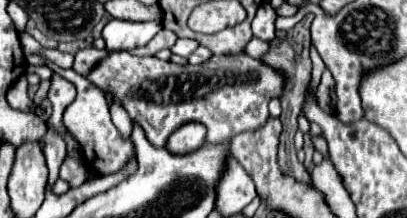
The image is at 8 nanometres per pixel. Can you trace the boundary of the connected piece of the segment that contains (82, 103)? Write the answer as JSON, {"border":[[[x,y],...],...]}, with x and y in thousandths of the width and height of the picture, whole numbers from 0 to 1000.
{"border":[[[152,317],[152,353],[167,362],[172,381],[182,381],[192,408],[187,463],[157,509],[157,583],[177,628],[192,638],[197,683],[201,683],[201,720],[206,720],[216,775],[246,812],[300,784],[310,766],[310,748],[334,711],[329,656],[319,628],[300,628],[295,601],[270,555],[265,463],[260,463],[256,417],[246,417],[246,399],[226,390],[226,372],[216,372],[211,353],[192,344],[177,317]]]}

